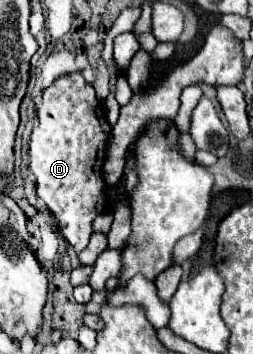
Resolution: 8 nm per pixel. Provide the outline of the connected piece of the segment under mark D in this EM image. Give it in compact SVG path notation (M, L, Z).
M80 73L56 79L46 91L38 111L38 125L30 137L30 169L36 175L38 197L58 221L64 239L80 253L92 235L92 221L108 209L102 165L106 159L110 125L92 85Z

